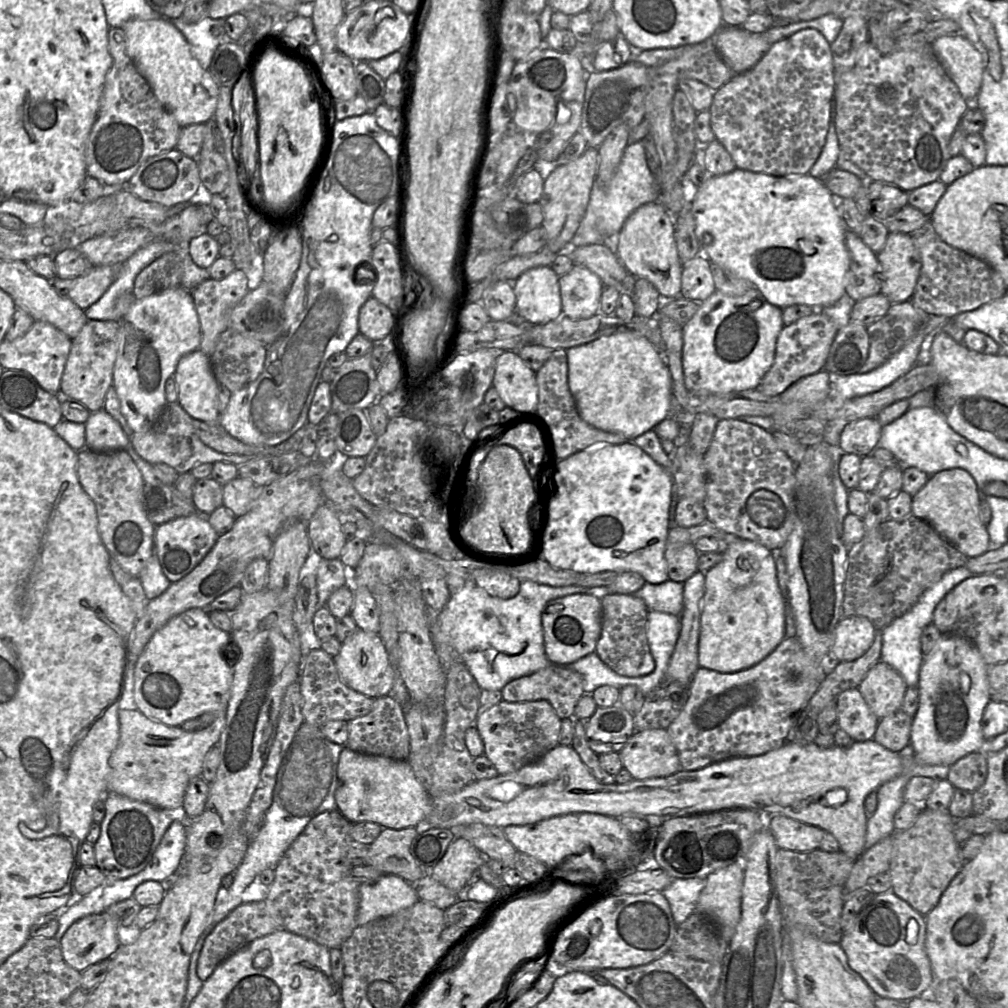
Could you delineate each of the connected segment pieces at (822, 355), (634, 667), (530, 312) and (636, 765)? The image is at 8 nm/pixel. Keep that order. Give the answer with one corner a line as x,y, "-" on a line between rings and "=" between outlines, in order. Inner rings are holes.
820,309
784,325
777,338
774,362
755,389
767,396
778,396
803,377
824,370
837,331
837,325
=
608,594
601,599
602,630
595,652
614,672
622,676
638,677
650,673
655,662
647,641
649,610
645,602
632,594
=
550,266
527,270
513,283
516,311
531,324
545,324
561,317
559,276
=
666,729
635,732
619,752
622,766
634,780
646,780
673,775
681,770
677,750

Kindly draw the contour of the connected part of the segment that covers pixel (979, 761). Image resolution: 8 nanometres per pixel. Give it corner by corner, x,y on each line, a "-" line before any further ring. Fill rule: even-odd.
984,750
972,752
949,767
946,779
955,789
973,793
986,780
987,763

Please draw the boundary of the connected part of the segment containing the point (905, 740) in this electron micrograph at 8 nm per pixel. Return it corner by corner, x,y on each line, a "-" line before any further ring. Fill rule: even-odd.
899,709
879,720
872,740
892,752
907,752
910,749
912,720

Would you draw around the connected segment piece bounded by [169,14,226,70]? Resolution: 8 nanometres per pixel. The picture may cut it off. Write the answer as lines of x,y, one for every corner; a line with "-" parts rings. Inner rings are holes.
207,14
196,23
187,23
181,17
169,21
184,35
192,55
201,67
208,70
216,49
226,39
225,19
213,19
-
213,25
218,27
219,37
211,35
210,29

